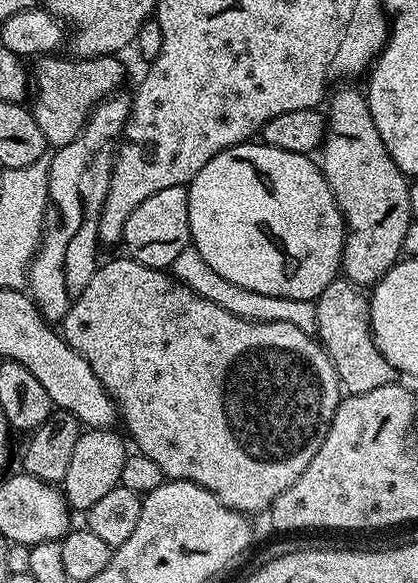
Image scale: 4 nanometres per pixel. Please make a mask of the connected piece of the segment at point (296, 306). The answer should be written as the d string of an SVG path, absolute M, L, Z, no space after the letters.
M193 244L186 246L184 252L172 260L168 267L178 281L183 282L188 289L204 296L204 300L212 300L212 304L220 304L228 312L248 319L249 322L287 322L296 324L296 328L313 331L317 324L317 308L314 302L308 300L288 300L284 296L264 296L264 292L252 292L252 288L240 288L240 284L232 284L232 280L224 280L204 256L200 256Z

